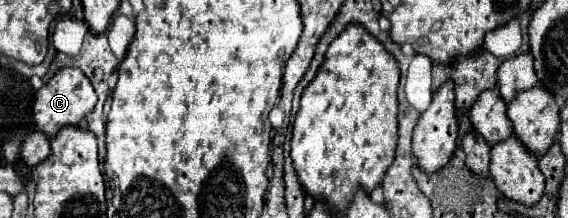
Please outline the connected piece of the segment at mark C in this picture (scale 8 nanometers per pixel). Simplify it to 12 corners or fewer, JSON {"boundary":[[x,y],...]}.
{"boundary":[[61,68],[33,104],[53,138],[79,126],[97,94],[79,68]]}

